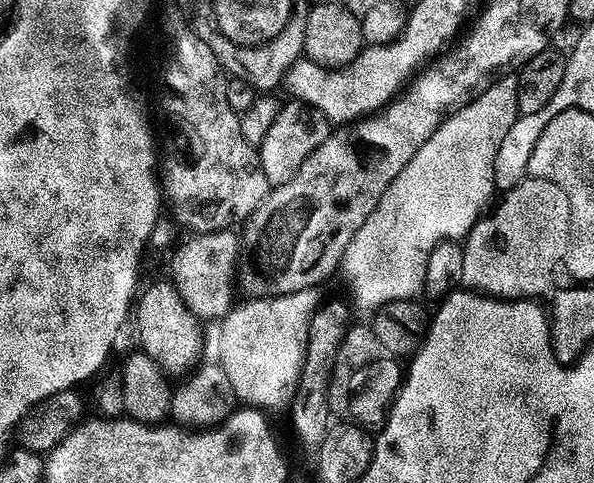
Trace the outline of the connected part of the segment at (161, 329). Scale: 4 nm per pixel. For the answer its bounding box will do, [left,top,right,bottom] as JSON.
[132,279,203,375]

